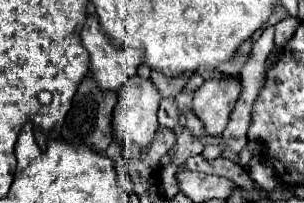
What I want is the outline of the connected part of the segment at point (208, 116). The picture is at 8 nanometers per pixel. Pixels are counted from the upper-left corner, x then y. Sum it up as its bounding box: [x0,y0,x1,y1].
[193,74,241,136]

